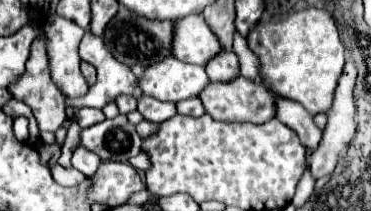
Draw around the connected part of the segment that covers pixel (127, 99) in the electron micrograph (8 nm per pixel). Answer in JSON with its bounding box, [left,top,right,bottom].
[116,95,137,115]

